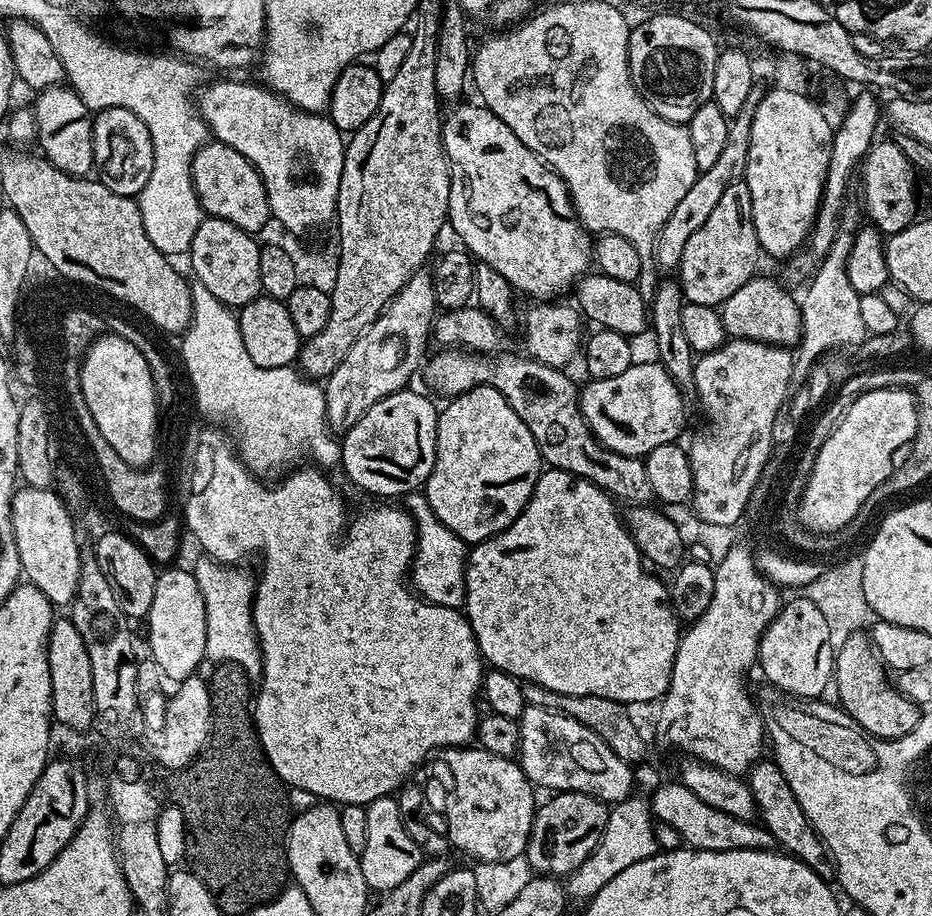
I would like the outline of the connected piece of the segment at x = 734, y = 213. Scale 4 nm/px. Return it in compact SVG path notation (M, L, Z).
M743 179L734 181L730 186L726 186L726 191L722 194L718 206L714 206L714 211L710 213L710 218L706 218L704 225L699 228L686 242L686 250L682 250L682 262L678 269L678 283L683 292L683 299L690 304L698 306L710 306L716 308L734 294L734 290L746 286L753 276L757 275L762 257L762 249L758 242L758 234L754 230L754 218L752 217L752 207L750 206L750 190Z

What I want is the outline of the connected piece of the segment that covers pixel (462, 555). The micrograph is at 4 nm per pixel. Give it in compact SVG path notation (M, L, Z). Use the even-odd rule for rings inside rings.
M422 494L409 495L406 508L416 521L416 555L410 569L411 587L431 604L460 608L464 603L464 568L468 565L469 549L454 530L438 522L428 499Z

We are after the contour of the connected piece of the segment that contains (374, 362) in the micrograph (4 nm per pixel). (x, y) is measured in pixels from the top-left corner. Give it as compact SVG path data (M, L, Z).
M417 270L406 286L402 286L402 290L398 290L395 298L384 307L380 317L358 338L358 342L350 346L350 354L338 362L334 374L330 374L323 385L326 418L333 432L349 432L354 422L358 422L358 418L362 418L362 414L374 406L374 402L382 402L382 398L409 387L408 379L415 372L417 375L425 359L424 347L428 340L430 344L437 315L431 271Z

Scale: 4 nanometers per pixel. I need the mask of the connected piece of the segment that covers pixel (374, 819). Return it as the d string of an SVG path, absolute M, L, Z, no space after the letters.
M380 796L374 803L367 805L366 846L358 853L362 866L362 878L366 878L373 893L383 894L394 886L406 882L410 874L422 863L420 847L410 838L404 825L405 817L400 816L401 805L392 796Z

